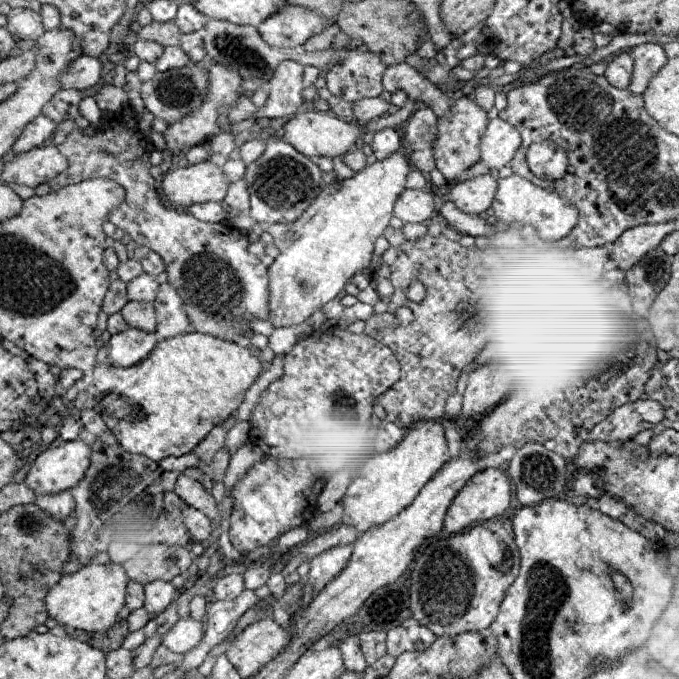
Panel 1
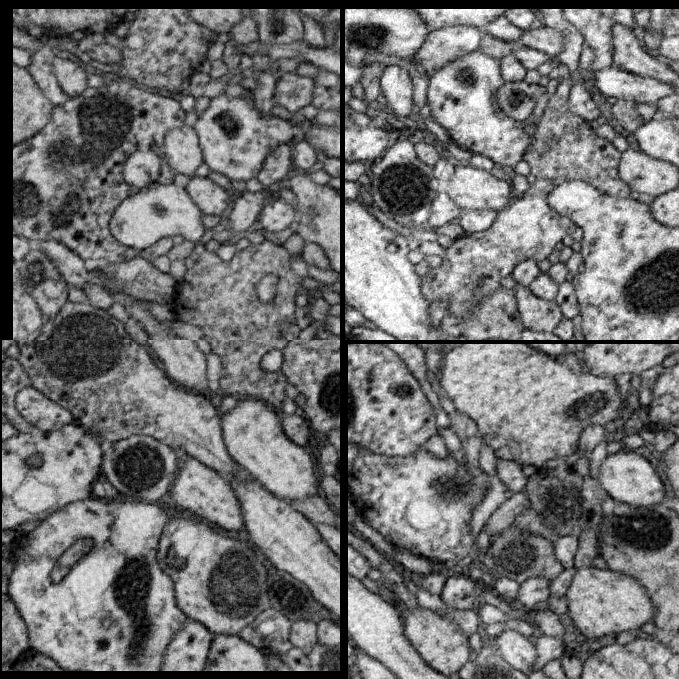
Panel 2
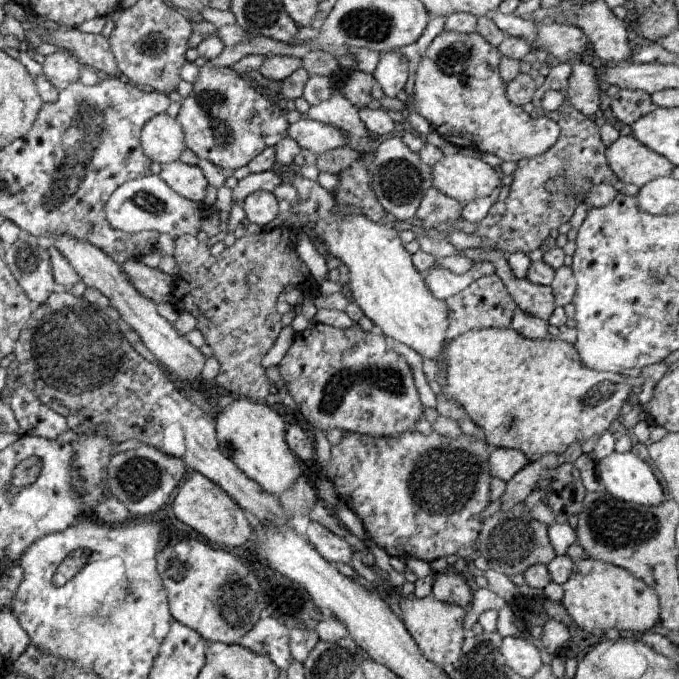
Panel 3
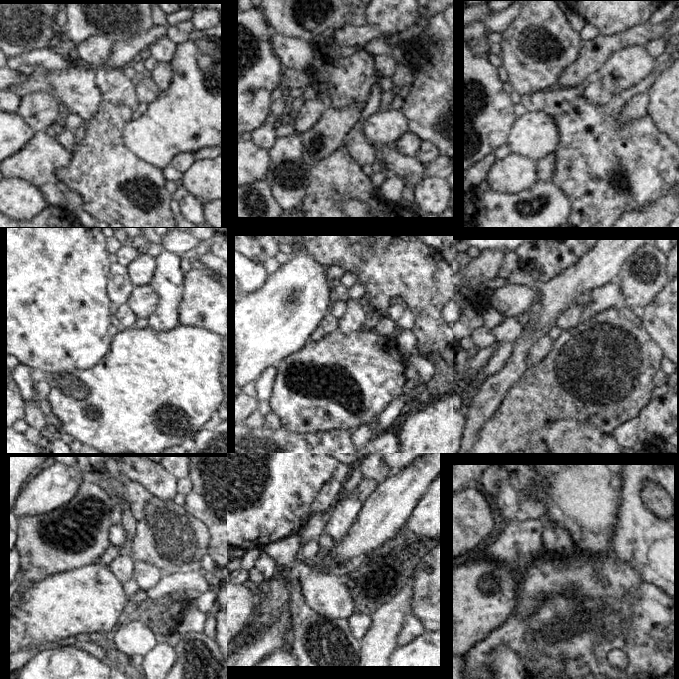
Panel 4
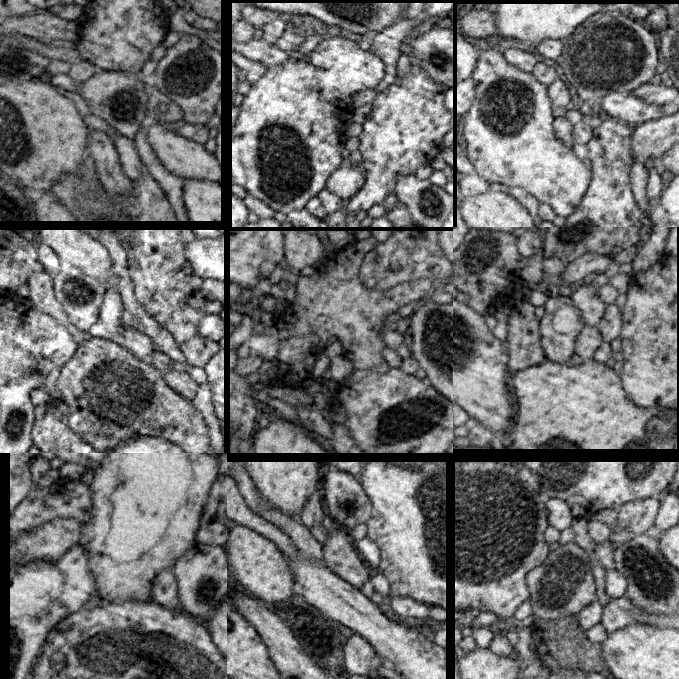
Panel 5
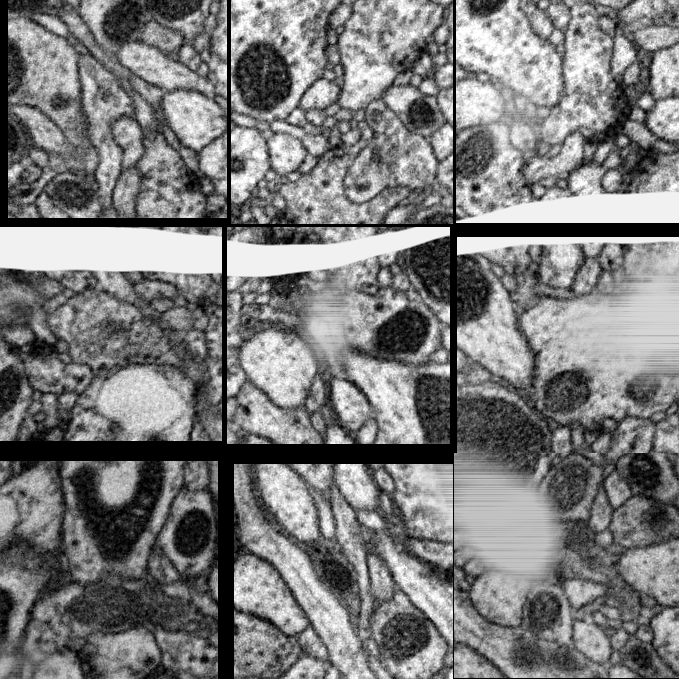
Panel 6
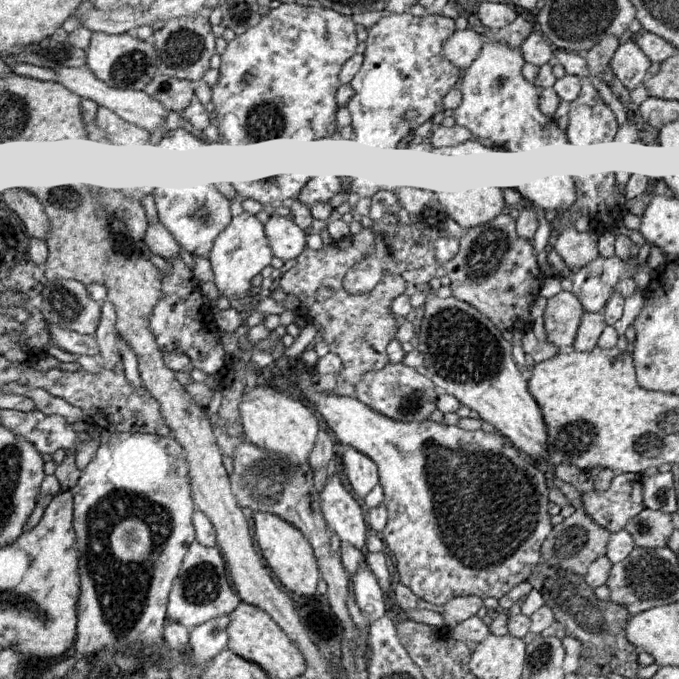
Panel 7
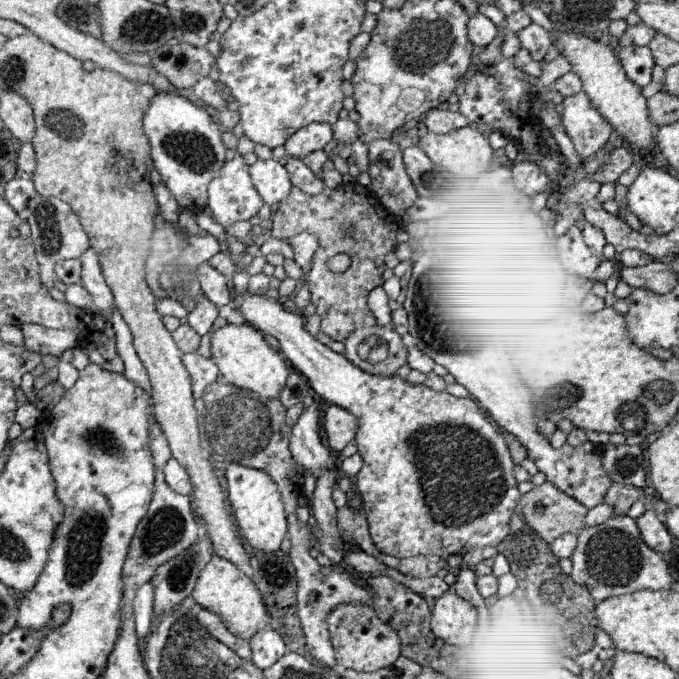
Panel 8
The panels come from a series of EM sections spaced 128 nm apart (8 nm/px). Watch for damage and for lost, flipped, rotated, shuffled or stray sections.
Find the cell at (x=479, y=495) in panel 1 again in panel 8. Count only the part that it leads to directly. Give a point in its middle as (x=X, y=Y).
(x=256, y=499)

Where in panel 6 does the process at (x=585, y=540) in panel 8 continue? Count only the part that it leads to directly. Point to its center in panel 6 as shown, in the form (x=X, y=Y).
(x=642, y=523)

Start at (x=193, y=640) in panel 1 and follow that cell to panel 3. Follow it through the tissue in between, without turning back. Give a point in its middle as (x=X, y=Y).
(x=522, y=657)

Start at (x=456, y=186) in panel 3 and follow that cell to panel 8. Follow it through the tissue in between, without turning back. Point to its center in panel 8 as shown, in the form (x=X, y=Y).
(x=466, y=153)

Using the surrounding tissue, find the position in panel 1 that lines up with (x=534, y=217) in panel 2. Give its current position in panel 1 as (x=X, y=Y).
(x=149, y=209)

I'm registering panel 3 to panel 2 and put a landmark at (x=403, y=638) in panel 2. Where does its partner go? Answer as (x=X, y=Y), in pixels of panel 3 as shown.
(x=395, y=634)

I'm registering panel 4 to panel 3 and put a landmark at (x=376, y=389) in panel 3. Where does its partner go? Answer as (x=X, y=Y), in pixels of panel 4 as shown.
(x=310, y=398)

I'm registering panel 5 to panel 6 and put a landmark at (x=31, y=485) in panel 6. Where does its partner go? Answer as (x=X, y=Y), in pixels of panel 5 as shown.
(x=46, y=524)

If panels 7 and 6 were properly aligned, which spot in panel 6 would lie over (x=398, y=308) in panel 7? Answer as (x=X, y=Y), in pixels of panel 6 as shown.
(x=396, y=219)

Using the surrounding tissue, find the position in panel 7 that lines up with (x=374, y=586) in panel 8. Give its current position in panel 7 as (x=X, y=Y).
(x=412, y=636)

